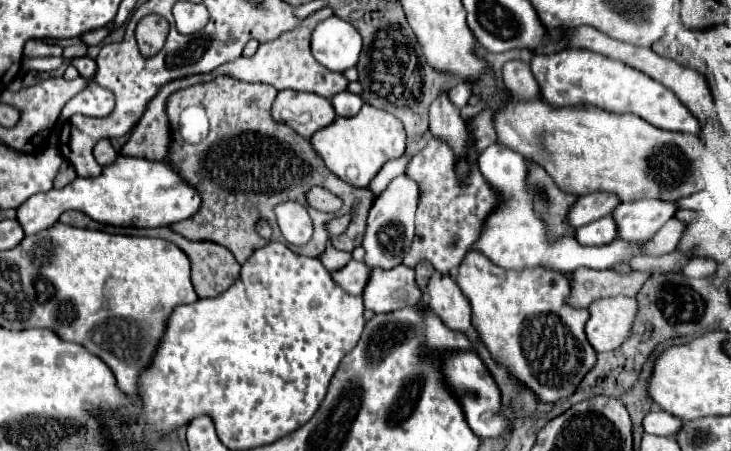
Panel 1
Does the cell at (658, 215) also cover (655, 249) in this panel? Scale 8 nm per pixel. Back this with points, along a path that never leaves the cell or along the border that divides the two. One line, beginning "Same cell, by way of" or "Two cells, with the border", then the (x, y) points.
Two cells, with the border (642, 243), (644, 241), (647, 241), (648, 239), (651, 239), (673, 216), (675, 216)

